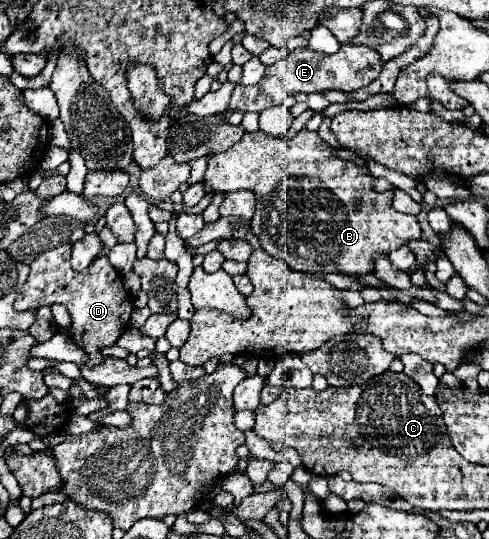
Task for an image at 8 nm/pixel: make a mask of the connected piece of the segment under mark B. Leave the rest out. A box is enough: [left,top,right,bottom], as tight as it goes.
[203,127,421,275]

